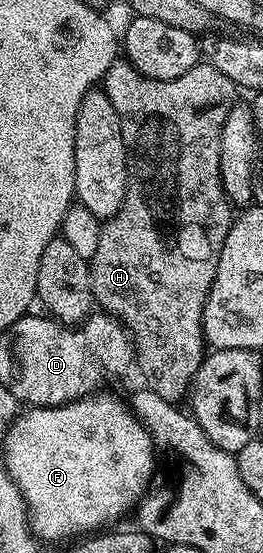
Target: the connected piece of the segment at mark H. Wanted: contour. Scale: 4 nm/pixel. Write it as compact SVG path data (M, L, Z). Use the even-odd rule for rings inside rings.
M118 61L107 69L103 80L103 90L105 96L111 101L111 105L115 105L115 113L121 116L121 136L127 161L127 177L125 178L127 189L121 208L113 214L113 218L102 222L99 245L96 246L95 253L89 259L93 301L102 312L110 313L128 328L133 340L135 367L136 370L141 370L141 375L145 378L144 386L150 391L159 393L159 397L176 404L188 396L193 377L207 354L207 344L203 333L203 305L207 301L211 281L215 281L217 276L217 258L221 252L221 246L235 218L234 208L223 193L221 184L219 133L223 133L223 121L227 121L227 113L233 108L234 103L238 102L239 88L235 83L232 87L173 87L173 80L149 79L143 73L136 71L128 61Z

